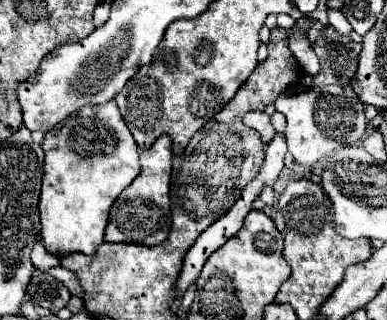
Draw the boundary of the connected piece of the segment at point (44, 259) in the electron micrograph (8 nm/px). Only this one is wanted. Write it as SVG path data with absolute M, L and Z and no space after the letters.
M36 243L36 245L34 245L34 249L32 249L30 257L32 257L34 267L36 267L36 269L40 269L40 271L46 271L46 269L50 269L50 267L60 265L58 257L52 257L52 255L44 249L44 245L42 245L42 243Z

